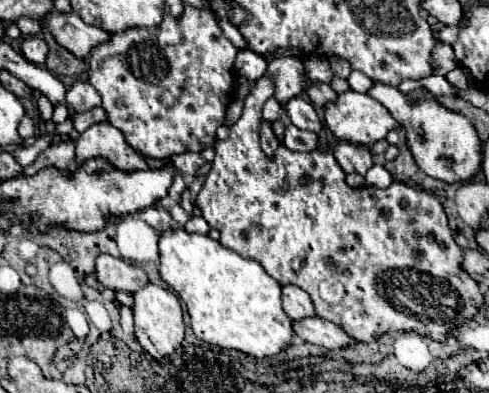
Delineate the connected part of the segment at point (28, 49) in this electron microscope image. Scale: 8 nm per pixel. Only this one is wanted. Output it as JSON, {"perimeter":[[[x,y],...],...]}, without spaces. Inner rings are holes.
{"perimeter":[[[30,36],[22,42],[22,54],[24,54],[26,60],[42,66],[46,62],[46,56],[48,56],[48,46],[46,46],[44,38]]]}

